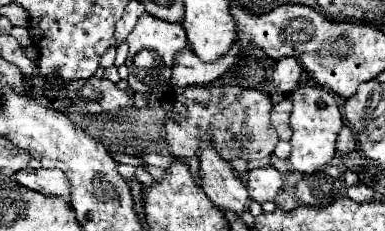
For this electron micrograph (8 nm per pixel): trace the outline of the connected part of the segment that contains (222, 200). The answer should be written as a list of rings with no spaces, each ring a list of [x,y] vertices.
[[[209,140],[199,144],[199,172],[201,186],[209,200],[221,210],[235,210],[241,214],[249,206],[249,194],[231,162],[219,158]]]

